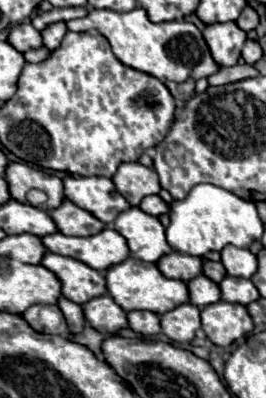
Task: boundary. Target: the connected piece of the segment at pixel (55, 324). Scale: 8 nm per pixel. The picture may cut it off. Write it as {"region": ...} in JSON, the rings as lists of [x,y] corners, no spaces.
{"region":[[[36,304],[22,314],[26,322],[43,334],[68,334],[68,326],[57,305]]]}

